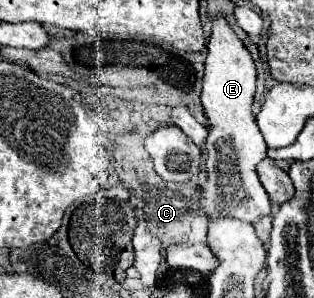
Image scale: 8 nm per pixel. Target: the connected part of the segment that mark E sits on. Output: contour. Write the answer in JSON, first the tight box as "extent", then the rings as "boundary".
{"extent":[197,17,271,221],"boundary":[[[217,17],[207,41],[205,77],[201,91],[201,103],[205,107],[207,121],[211,123],[205,147],[205,167],[209,181],[207,187],[197,193],[205,215],[231,215],[245,221],[257,221],[271,215],[271,201],[267,197],[267,191],[261,187],[255,171],[257,163],[267,157],[267,145],[251,113],[253,95],[255,63],[245,45],[229,29],[225,19]]]}

